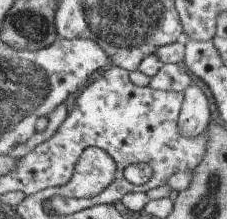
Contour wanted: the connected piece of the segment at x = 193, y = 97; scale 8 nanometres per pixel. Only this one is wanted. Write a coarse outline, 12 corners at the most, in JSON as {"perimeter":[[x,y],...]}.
{"perimeter":[[193,83],[184,91],[179,131],[197,137],[208,129],[209,101]]}

